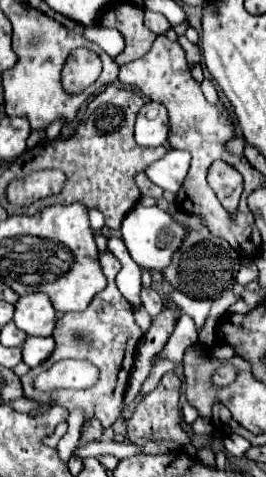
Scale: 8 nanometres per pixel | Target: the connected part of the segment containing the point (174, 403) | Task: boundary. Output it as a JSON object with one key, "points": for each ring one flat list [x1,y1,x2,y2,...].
{"points":[[170,371,162,377,160,385,136,405,132,417,128,419,128,425,126,425,126,435,132,445,144,447,148,441,166,439,166,441,176,441,184,447,192,441,190,433,182,427,182,417,180,417,180,409,178,409,178,391,180,391,180,379,174,371]]}

